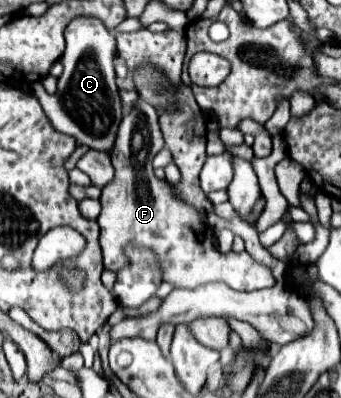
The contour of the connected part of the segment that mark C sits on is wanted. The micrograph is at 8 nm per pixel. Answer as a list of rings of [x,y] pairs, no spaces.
[[[79,17],[73,19],[65,29],[65,41],[67,41],[67,49],[59,59],[63,65],[63,77],[59,77],[57,93],[47,95],[47,91],[43,89],[37,91],[35,83],[29,85],[29,91],[39,99],[55,131],[75,137],[79,143],[87,145],[89,149],[111,153],[111,149],[115,147],[117,127],[123,117],[119,91],[115,85],[115,69],[113,69],[115,51],[117,51],[115,37],[105,29],[105,25],[99,19]]]

